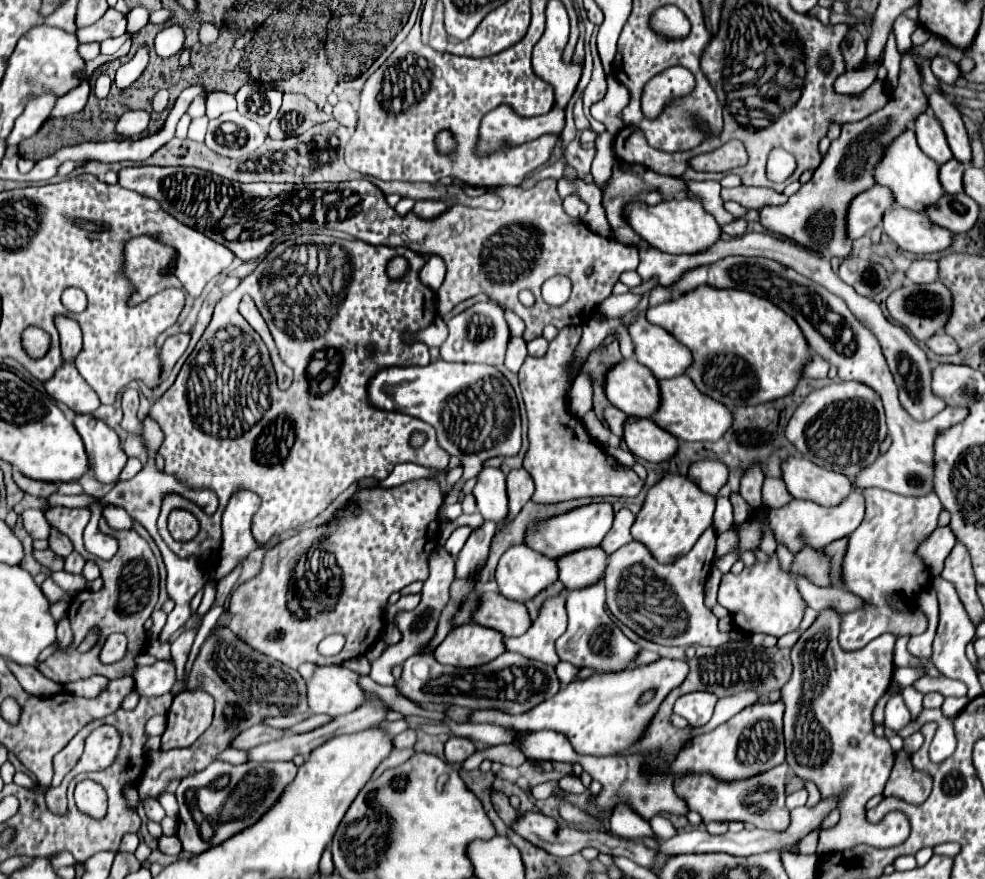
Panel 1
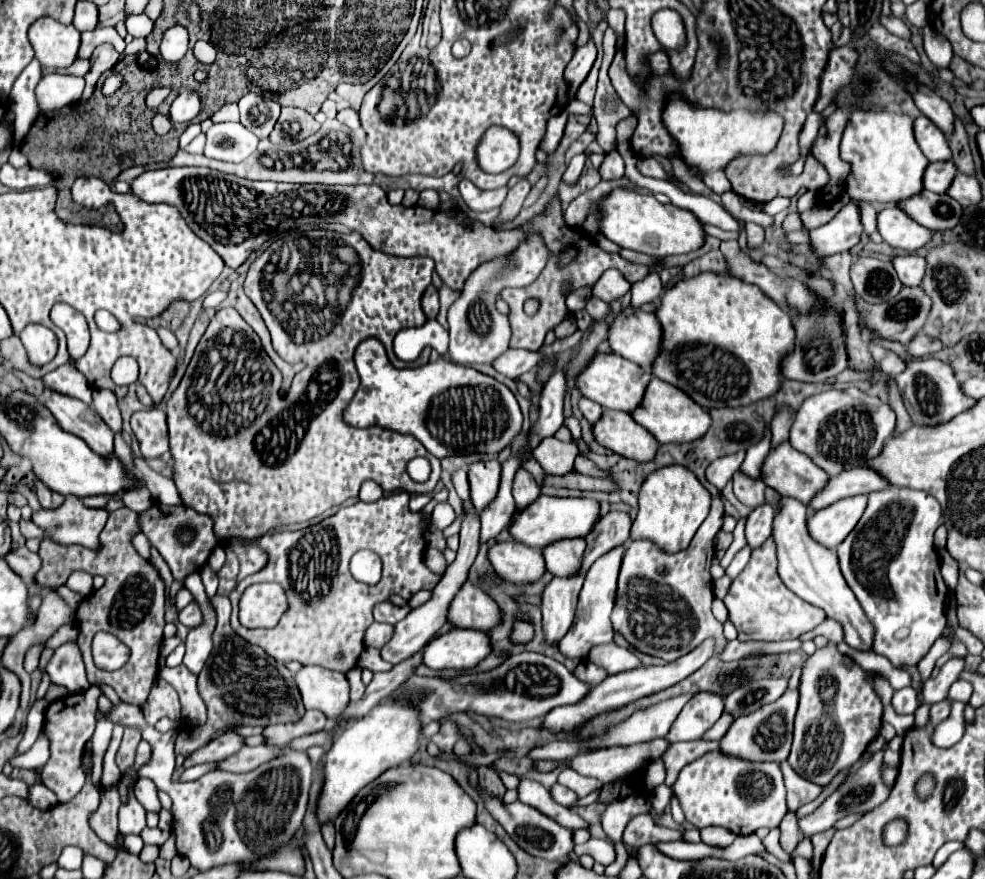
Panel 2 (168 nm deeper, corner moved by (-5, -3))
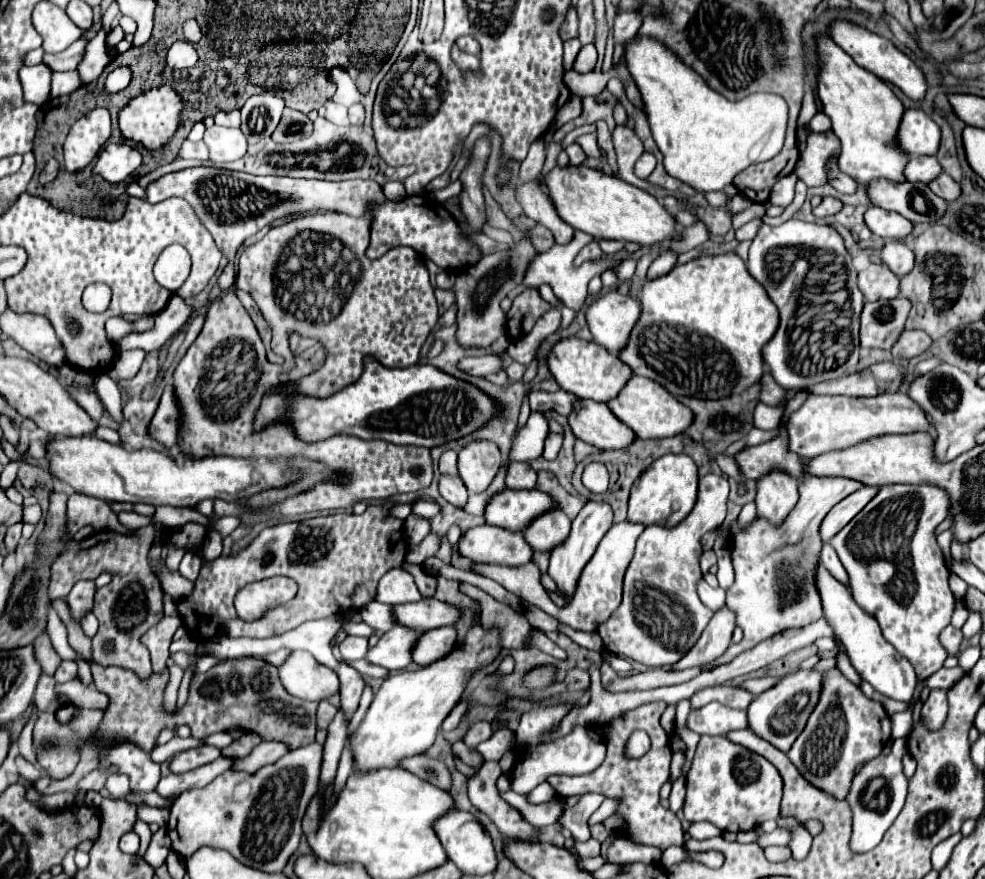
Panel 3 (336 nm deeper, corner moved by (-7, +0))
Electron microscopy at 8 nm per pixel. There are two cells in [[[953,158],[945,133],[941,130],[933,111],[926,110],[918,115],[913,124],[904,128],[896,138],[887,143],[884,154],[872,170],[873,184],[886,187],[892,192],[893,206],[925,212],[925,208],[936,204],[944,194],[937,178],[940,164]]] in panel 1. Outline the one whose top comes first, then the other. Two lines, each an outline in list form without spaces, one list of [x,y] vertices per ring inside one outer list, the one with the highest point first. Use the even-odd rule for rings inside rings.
[[[926,110],[918,115],[912,126],[920,150],[924,151],[928,158],[932,158],[933,162],[938,163],[938,166],[953,158],[945,133],[941,130],[933,111]]]
[[[910,125],[887,143],[884,154],[872,170],[873,184],[892,192],[893,206],[925,212],[926,207],[936,204],[936,200],[945,193],[937,178],[939,169],[938,163],[920,150],[914,126]]]

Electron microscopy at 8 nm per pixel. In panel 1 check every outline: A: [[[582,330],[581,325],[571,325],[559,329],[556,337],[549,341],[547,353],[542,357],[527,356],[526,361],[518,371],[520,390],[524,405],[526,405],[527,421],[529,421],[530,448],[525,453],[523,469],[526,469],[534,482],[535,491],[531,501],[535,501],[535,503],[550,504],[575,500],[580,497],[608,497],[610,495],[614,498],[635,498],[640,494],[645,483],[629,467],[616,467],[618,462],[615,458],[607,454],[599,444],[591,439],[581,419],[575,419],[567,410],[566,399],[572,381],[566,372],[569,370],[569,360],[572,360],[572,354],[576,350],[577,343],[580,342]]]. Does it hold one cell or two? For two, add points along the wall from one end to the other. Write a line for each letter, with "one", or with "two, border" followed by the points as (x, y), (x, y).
A: one

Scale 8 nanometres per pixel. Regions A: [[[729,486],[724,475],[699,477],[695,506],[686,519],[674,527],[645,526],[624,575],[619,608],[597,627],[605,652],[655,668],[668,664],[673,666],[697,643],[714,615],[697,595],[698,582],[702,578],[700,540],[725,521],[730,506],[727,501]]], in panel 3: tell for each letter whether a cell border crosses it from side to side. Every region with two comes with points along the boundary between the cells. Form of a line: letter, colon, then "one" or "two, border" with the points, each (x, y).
A: one

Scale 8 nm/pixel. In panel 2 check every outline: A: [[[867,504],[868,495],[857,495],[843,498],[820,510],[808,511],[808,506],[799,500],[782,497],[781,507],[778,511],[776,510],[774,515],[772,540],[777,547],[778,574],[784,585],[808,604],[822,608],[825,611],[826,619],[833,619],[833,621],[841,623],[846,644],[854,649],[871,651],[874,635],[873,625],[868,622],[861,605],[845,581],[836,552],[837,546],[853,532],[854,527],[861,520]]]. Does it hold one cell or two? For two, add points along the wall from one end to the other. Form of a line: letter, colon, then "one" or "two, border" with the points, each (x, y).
A: two, border (808, 511), (806, 517), (808, 533), (820, 545), (835, 549)

